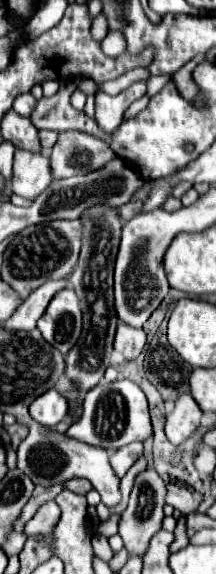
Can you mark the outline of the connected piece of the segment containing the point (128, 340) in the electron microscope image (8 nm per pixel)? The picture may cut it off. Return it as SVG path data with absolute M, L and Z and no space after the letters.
M120 323L116 337L114 337L114 349L124 355L124 359L136 359L146 345L146 333L144 329L134 329L130 325Z

